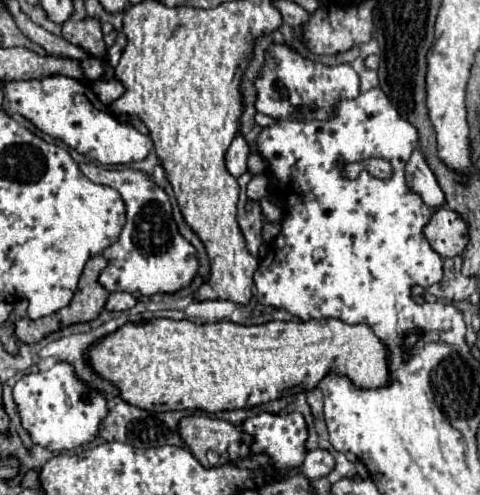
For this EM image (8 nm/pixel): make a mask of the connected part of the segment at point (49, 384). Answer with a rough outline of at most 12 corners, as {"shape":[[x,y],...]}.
{"shape":[[70,362],[24,374],[14,402],[32,442],[90,444],[106,396]]}

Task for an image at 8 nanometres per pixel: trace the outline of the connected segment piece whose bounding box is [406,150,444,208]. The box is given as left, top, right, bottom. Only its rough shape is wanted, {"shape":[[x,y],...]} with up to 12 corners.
{"shape":[[420,150],[406,164],[406,180],[428,206],[444,194]]}

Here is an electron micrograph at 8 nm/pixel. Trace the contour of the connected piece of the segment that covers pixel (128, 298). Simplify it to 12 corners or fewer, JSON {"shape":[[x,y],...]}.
{"shape":[[112,292],[106,310],[130,310],[136,298],[128,292]]}

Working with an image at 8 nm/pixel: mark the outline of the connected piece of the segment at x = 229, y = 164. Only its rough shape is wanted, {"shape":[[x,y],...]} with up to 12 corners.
{"shape":[[242,134],[226,152],[226,168],[236,178],[248,170],[250,146]]}

